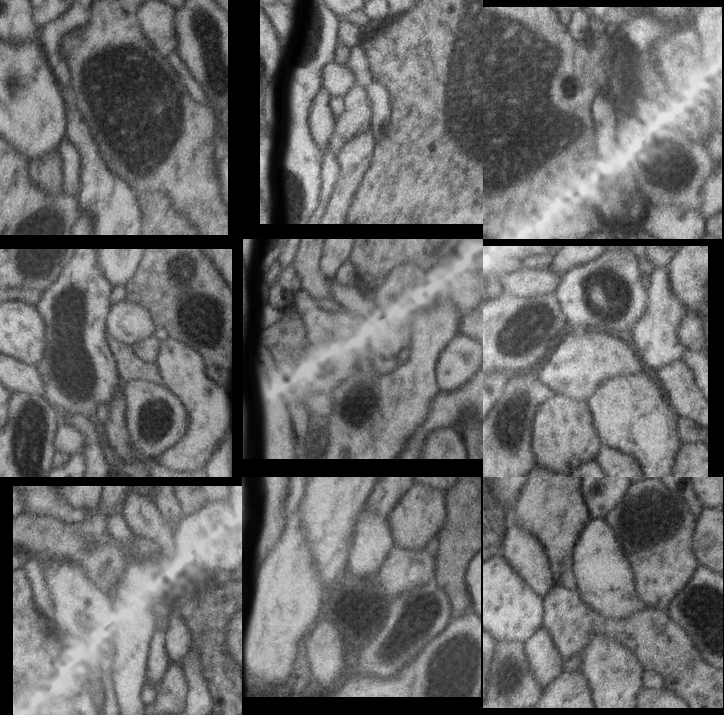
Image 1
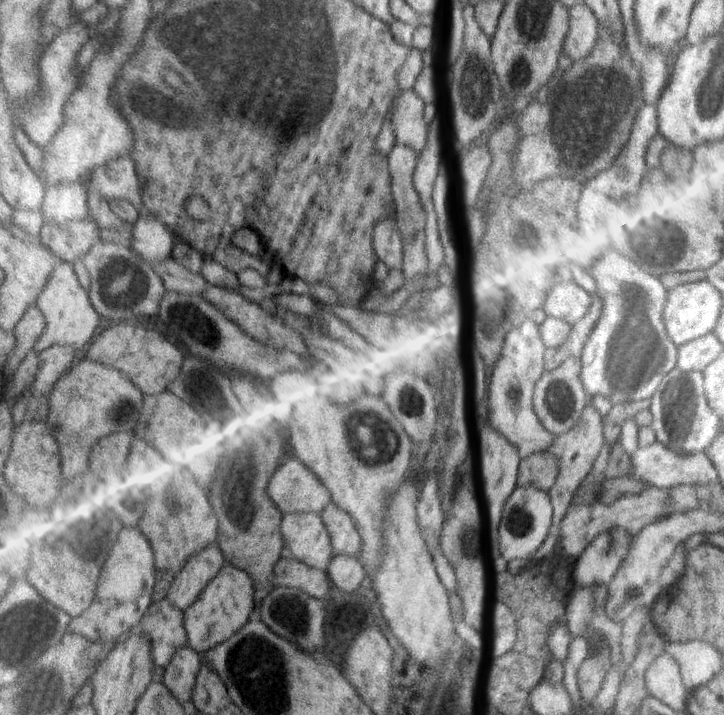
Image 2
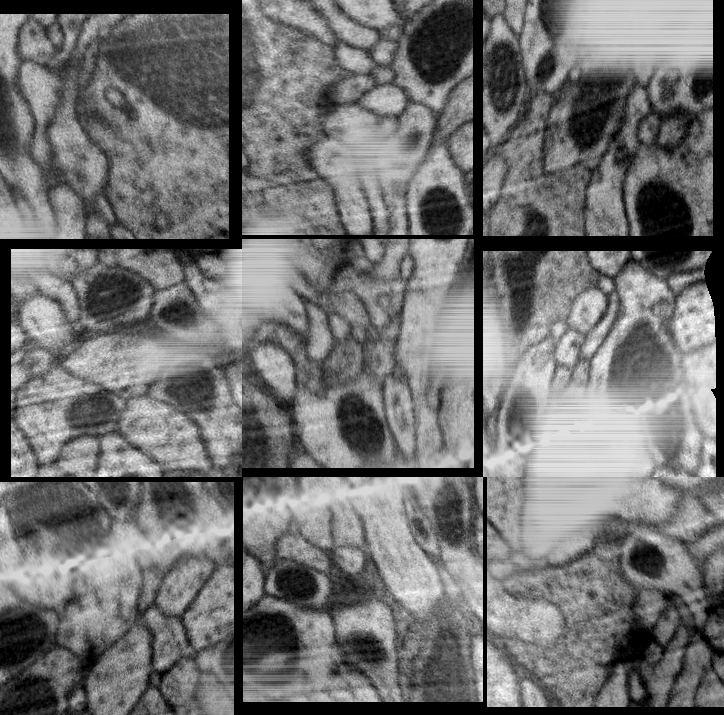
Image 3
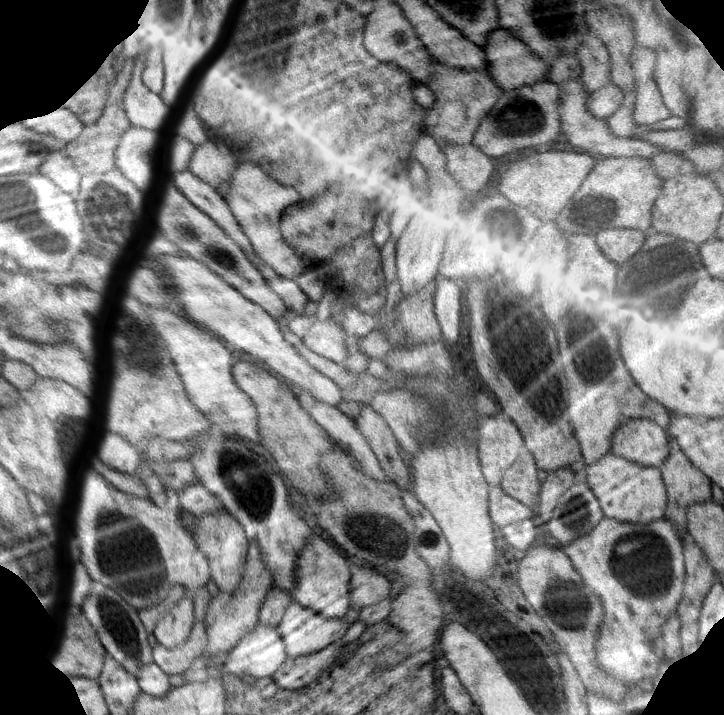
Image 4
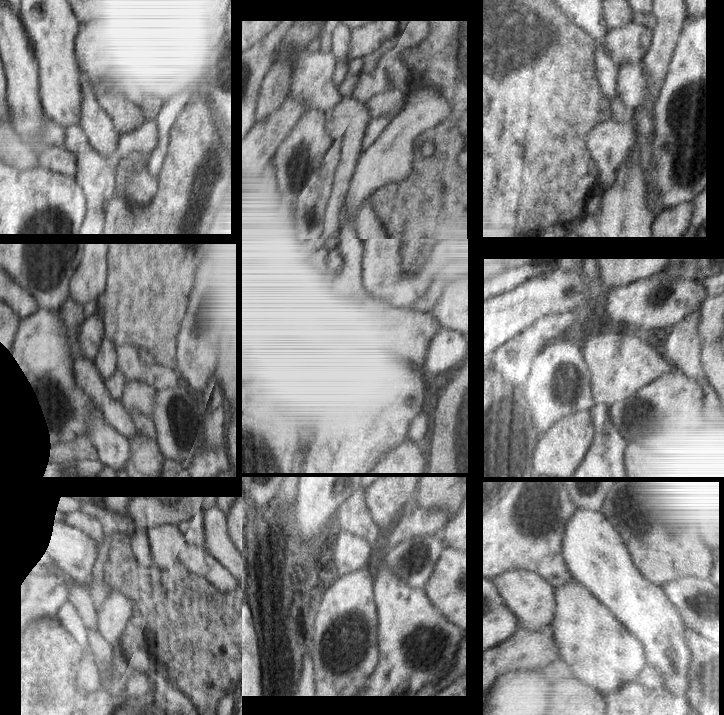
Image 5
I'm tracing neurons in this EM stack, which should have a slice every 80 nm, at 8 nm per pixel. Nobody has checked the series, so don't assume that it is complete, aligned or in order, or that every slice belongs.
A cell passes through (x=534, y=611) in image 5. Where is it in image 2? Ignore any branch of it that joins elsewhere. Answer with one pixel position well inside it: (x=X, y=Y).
(x=196, y=573)

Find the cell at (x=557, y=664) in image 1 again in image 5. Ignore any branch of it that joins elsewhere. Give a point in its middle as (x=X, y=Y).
(x=518, y=705)

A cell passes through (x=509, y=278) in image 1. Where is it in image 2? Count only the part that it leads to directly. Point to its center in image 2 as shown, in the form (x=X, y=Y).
(x=176, y=279)

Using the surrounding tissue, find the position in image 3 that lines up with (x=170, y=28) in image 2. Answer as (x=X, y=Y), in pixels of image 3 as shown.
(x=111, y=47)

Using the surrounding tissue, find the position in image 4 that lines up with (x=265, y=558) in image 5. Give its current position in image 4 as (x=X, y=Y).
(x=440, y=584)

